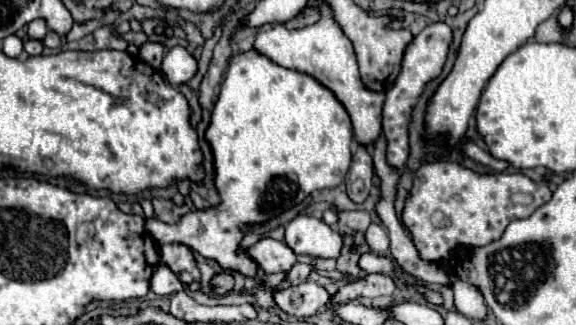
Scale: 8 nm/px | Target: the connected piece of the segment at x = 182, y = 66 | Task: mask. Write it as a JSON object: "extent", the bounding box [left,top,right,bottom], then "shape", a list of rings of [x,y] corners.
{"extent":[160,46,196,86],"shape":[[[174,46],[164,56],[160,72],[162,72],[162,76],[164,76],[164,80],[168,84],[180,86],[180,84],[186,84],[194,76],[194,72],[196,72],[196,60],[184,48]]]}

